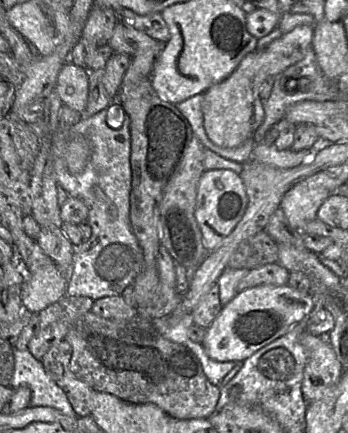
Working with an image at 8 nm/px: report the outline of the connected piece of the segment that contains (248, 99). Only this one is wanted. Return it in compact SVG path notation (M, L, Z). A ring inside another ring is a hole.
M299 25L292 31L283 33L263 50L256 49L247 54L226 79L203 93L204 129L215 145L232 148L253 136L264 119L264 103L259 97L263 82L301 61L313 47L314 31L314 26Z

